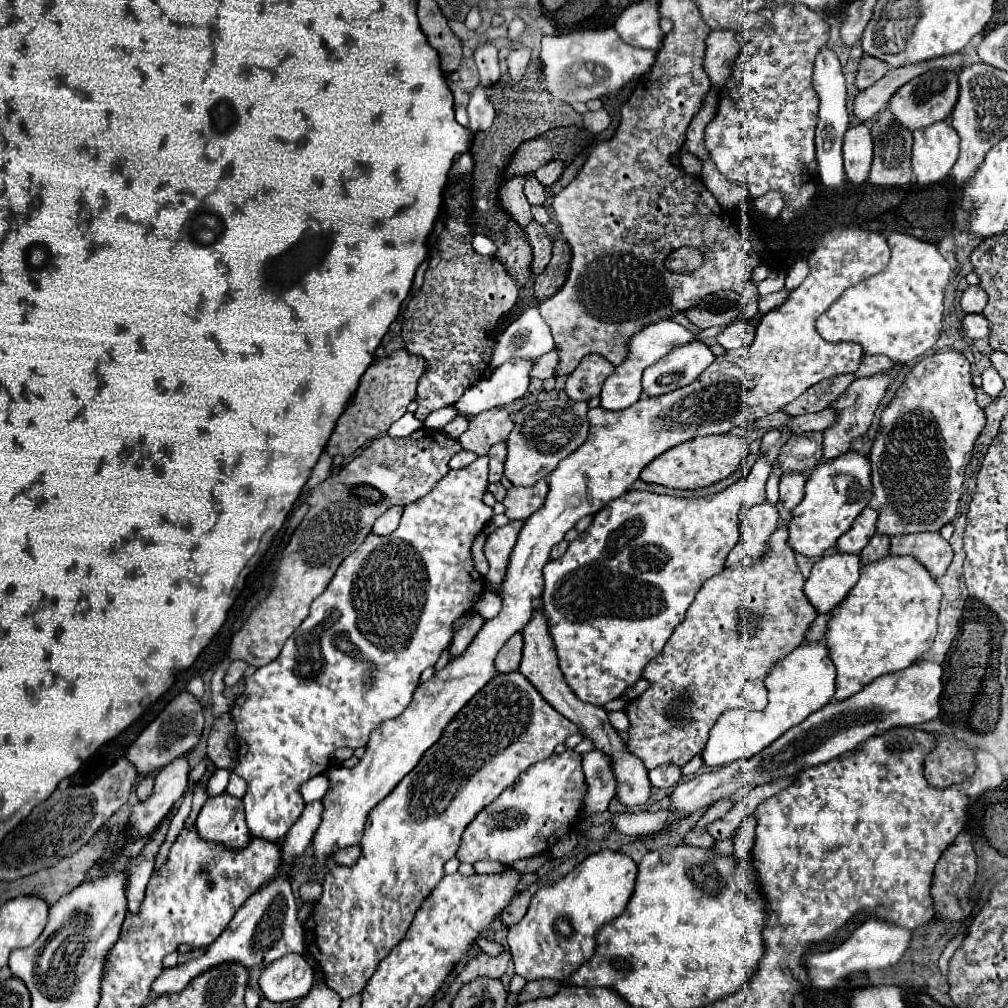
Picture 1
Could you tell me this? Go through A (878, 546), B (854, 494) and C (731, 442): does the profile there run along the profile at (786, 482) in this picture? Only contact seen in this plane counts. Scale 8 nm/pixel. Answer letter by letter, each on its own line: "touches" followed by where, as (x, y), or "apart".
A: apart
B: touches (803, 496)
C: apart

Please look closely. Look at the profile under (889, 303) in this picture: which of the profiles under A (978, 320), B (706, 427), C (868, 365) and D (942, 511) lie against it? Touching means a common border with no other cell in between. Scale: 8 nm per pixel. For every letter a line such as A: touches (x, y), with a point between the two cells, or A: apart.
A: apart
B: touches (839, 297)
C: touches (881, 354)
D: touches (923, 356)

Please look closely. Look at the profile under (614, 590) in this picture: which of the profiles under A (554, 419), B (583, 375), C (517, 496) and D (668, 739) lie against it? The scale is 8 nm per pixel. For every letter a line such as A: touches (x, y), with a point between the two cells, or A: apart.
A: apart
B: apart
C: apart
D: touches (681, 621)

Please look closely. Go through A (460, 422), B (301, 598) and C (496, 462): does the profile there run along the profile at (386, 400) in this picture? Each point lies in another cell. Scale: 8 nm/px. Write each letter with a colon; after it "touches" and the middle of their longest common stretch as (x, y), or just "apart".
A: apart
B: touches (368, 442)
C: apart

